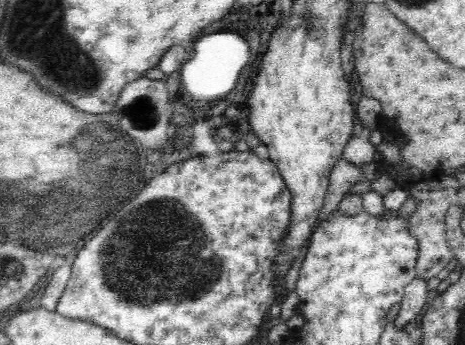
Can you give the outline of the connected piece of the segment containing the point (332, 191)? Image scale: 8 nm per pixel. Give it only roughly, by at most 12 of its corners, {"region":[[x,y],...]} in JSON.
{"region":[[343,158],[329,174],[318,224],[336,212],[349,189],[367,180],[362,169]]}

